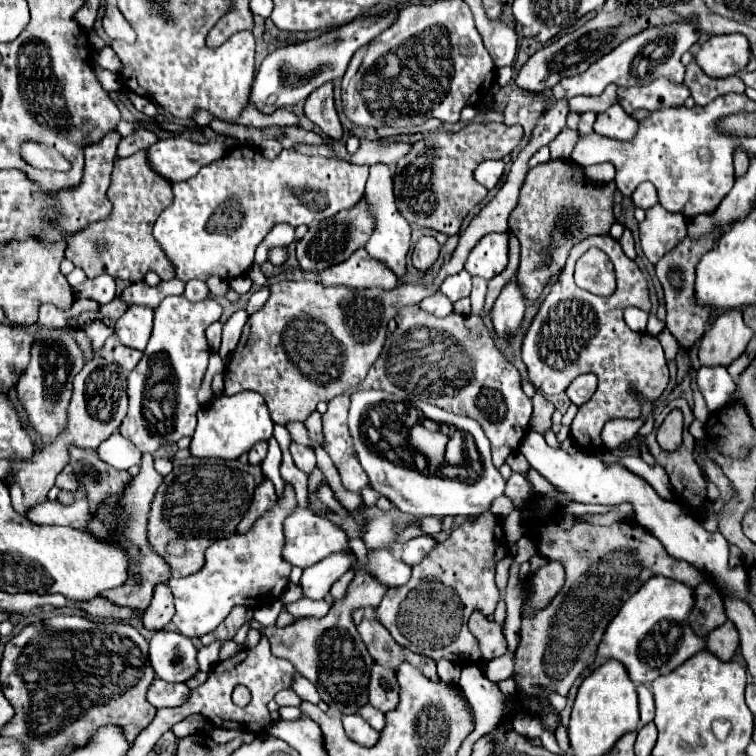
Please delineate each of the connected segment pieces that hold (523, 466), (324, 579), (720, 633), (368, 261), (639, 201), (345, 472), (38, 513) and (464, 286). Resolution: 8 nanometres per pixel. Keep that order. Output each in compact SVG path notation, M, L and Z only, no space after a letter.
M516 452L514 456L510 456L506 462L510 464L510 468L512 468L514 472L520 472L520 474L526 474L526 472L530 470L530 464L528 464L528 460L526 460L526 458L524 458L520 452Z
M330 554L318 564L304 570L300 578L302 594L310 600L322 600L328 596L330 586L350 568L352 556L346 554Z
M732 622L718 626L706 636L706 650L724 662L730 662L734 658L738 644L740 644L740 634Z
M358 248L342 264L334 264L318 272L318 282L322 286L346 286L354 290L382 288L392 290L398 286L398 278L382 262L368 256L364 248Z
M642 182L636 190L634 190L634 194L632 194L632 200L634 200L634 206L640 206L640 208L652 208L652 206L656 206L658 204L658 194L656 194L658 190L654 188L654 184L650 184L650 182Z
M342 394L328 402L328 412L322 416L324 450L330 454L334 466L338 468L344 488L360 494L362 488L370 486L370 480L366 480L366 472L362 472L358 456L354 456L354 444L348 428L348 408L348 394Z
M48 500L44 504L34 506L26 518L34 524L48 524L48 526L70 526L70 528L78 528L78 530L86 530L86 524L90 522L92 510L88 506L88 502L76 500L70 506L60 504L58 500Z
M462 270L462 272L454 274L454 276L448 276L440 284L438 292L442 292L450 302L456 302L456 300L468 296L470 294L470 288L472 288L472 276L466 270Z

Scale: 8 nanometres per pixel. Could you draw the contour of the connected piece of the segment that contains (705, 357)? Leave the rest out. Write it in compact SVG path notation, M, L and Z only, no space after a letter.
M740 310L722 312L700 340L702 366L730 366L746 350L752 330L742 322Z

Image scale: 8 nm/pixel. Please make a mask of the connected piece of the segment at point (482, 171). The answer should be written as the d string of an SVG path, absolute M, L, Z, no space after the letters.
M488 160L488 162L482 162L482 164L476 168L474 178L476 178L482 186L486 186L488 190L492 190L492 188L498 184L498 180L502 178L504 168L506 168L506 164L504 164L502 160Z

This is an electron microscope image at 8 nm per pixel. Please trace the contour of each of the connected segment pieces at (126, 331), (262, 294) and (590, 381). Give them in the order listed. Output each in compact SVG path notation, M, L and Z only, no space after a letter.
M130 306L116 322L116 334L124 346L144 350L152 334L154 310L146 306Z
M264 286L260 291L253 293L246 306L248 314L254 314L256 310L260 310L260 308L264 306L264 302L268 300L268 296L270 296L270 288L266 288L266 286Z
M582 374L568 386L566 394L576 406L582 406L584 402L588 402L592 398L592 394L596 390L596 384L598 384L598 380L596 380L594 374Z

